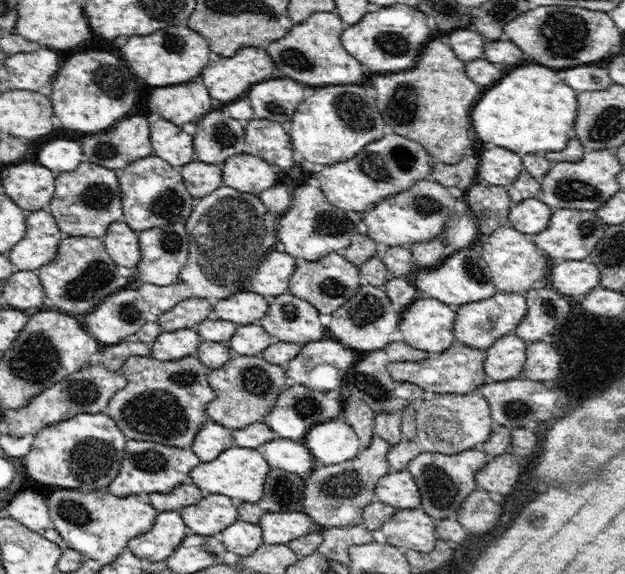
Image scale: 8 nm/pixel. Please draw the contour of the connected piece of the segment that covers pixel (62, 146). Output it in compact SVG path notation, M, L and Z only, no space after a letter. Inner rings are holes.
M56 139L48 145L44 145L38 151L38 161L40 165L47 167L58 177L62 172L74 171L78 164L83 161L83 146L76 141L66 141L66 139Z

